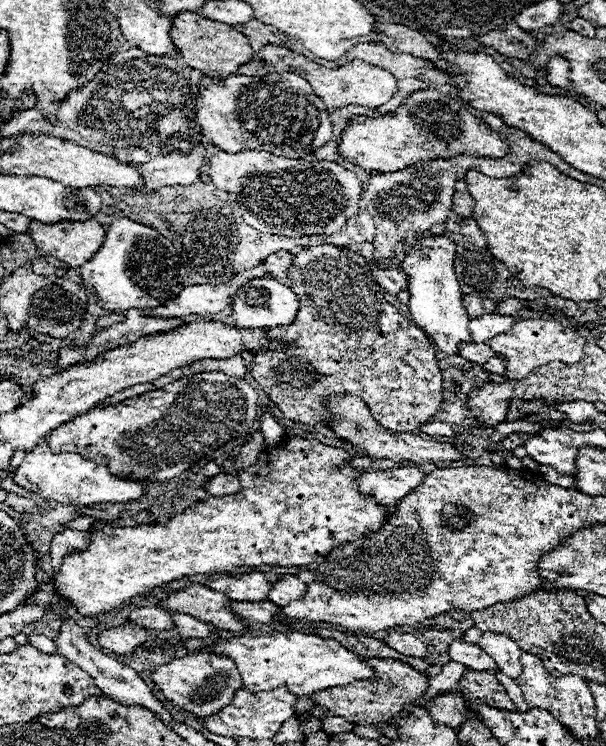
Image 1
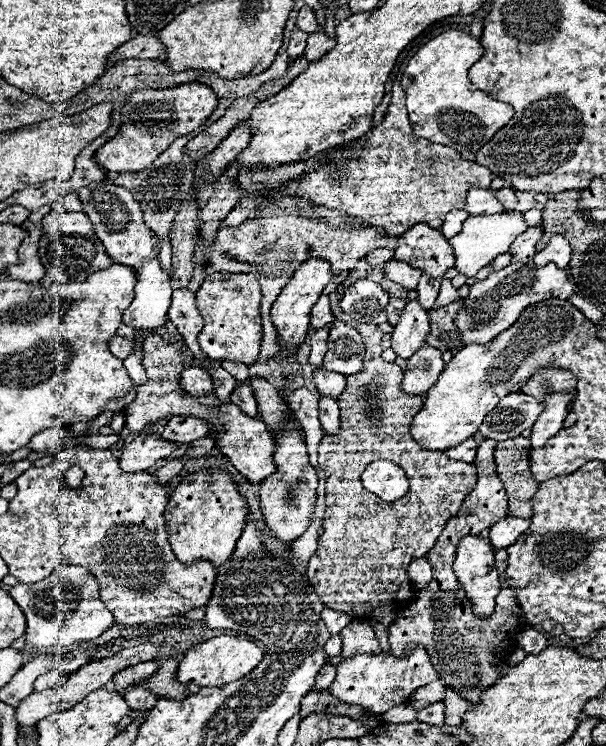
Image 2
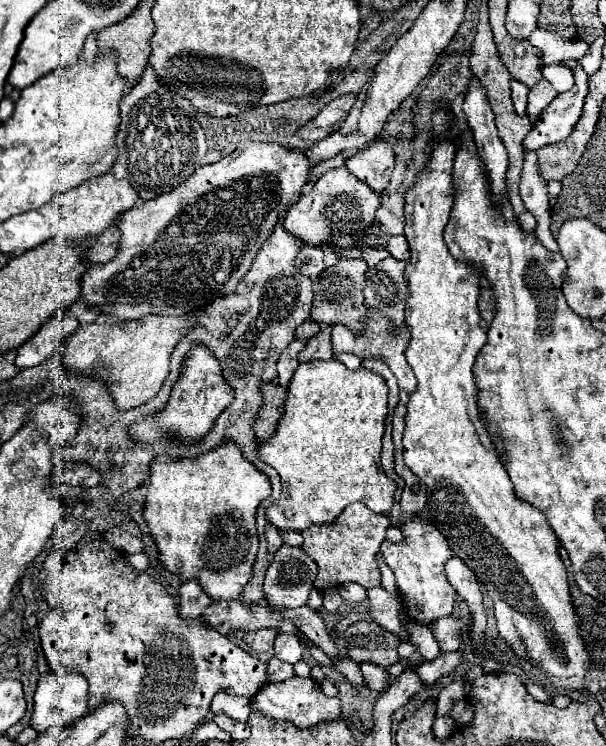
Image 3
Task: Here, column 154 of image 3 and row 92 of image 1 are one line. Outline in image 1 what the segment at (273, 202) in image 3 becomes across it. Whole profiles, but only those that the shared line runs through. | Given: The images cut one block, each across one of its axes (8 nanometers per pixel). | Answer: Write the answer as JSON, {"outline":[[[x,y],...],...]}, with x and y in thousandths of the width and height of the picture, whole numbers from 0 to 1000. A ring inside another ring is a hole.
{"outline":[[[482,97],[439,102],[383,99],[373,107],[333,102],[320,150],[320,166],[370,204],[436,198],[436,204],[455,204],[455,209],[502,212],[548,185],[538,142],[512,113]]]}

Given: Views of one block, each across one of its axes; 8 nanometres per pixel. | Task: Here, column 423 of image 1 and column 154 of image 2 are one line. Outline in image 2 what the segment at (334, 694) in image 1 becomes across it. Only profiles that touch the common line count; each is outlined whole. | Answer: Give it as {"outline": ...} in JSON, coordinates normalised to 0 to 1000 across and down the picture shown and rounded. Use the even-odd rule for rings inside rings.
{"outline":[[[277,882],[257,903],[251,903],[248,909],[238,909],[231,914],[224,914],[224,920],[241,922],[244,928],[264,933],[264,936],[277,936],[277,938],[304,938],[310,936],[310,922],[290,914],[290,895],[294,895],[294,885]]]}

